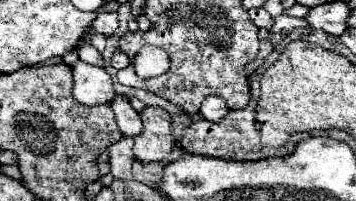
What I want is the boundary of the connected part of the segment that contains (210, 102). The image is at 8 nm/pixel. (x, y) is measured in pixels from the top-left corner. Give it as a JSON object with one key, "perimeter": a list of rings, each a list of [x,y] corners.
{"perimeter":[[[208,96],[200,106],[200,114],[210,122],[220,122],[228,114],[228,106],[226,106],[224,98]]]}

